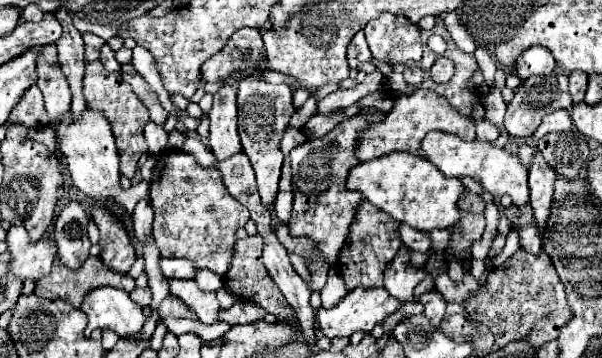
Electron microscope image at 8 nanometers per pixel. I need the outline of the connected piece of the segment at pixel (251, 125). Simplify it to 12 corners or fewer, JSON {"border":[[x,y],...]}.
{"border":[[239,82],[241,146],[261,204],[277,196],[291,88]]}

